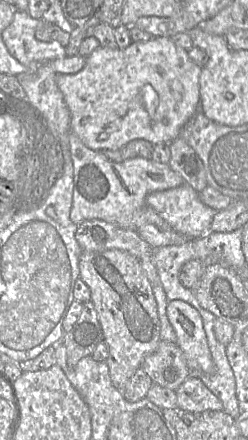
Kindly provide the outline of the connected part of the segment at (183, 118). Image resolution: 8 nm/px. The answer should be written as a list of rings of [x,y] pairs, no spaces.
[[[152,37],[148,41],[132,42],[125,49],[99,46],[86,57],[81,71],[56,74],[56,83],[70,111],[71,129],[83,144],[94,151],[117,150],[135,139],[144,139],[153,145],[176,139],[197,112],[201,70],[189,58],[188,51],[176,45],[171,37]]]

